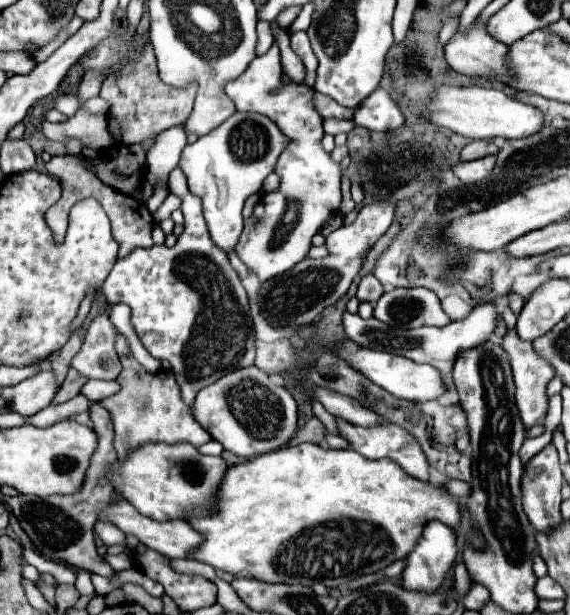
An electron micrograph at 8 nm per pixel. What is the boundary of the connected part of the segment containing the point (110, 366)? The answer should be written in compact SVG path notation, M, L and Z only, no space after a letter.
M105 302L99 306L101 312L85 330L83 346L71 360L71 366L85 378L95 380L115 380L121 372L119 356L115 352L115 326L105 316Z

